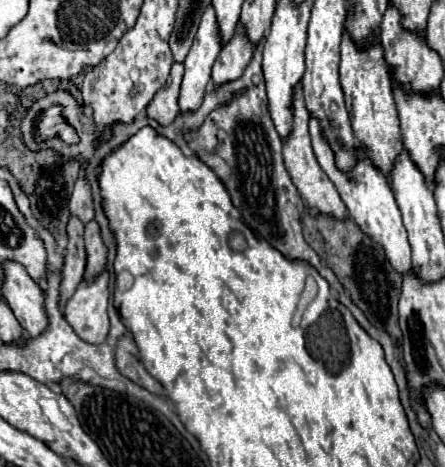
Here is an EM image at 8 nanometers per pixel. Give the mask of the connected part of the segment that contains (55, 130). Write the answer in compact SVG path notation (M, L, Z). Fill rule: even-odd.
M53 104L51 108L45 110L45 114L39 118L37 128L35 128L35 140L37 142L47 142L49 138L61 138L67 144L77 144L79 136L77 130L63 118L63 108L59 104Z

